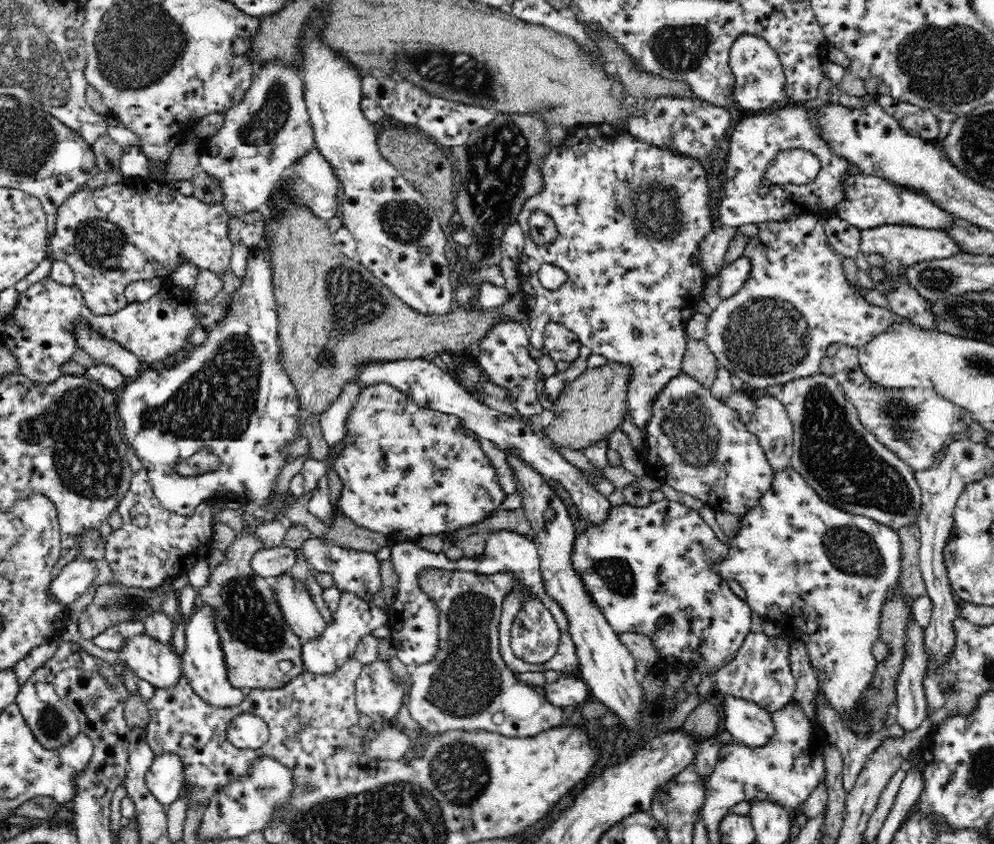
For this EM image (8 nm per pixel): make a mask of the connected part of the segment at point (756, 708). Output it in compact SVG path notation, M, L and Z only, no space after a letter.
M716 695L716 702L724 712L724 726L736 743L761 747L775 735L771 714L759 705L732 695Z

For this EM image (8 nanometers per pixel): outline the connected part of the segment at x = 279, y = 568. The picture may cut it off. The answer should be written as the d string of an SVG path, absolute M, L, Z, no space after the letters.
M274 546L266 549L259 547L253 551L251 568L256 575L273 579L284 574L296 564L296 552L294 549L284 546Z

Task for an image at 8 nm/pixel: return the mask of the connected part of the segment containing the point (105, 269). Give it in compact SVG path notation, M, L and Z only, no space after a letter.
M151 177L129 178L111 185L101 185L100 187L94 188L82 187L70 196L65 197L64 202L57 206L57 213L54 217L54 230L49 237L50 250L52 250L52 252L50 252L50 254L52 254L50 258L56 258L56 260L61 260L69 264L69 267L72 268L75 274L74 282L78 285L78 288L80 288L80 291L83 292L84 300L87 301L87 307L91 309L93 313L96 313L98 316L111 315L129 303L124 294L124 289L129 284L142 280L163 278L174 272L182 262L190 262L190 264L194 264L196 268L210 270L221 276L221 274L230 267L231 254L233 253L233 242L230 240L230 237L228 237L230 232L229 220L229 214L223 202L206 204L192 195L186 196L180 193L170 182L166 183L166 181L162 179L156 180L156 178Z

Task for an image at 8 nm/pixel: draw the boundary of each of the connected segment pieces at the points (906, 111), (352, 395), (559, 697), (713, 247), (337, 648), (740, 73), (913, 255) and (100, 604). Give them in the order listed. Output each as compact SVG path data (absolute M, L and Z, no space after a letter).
M886 95L876 98L876 101L884 112L895 118L912 136L930 141L938 140L940 122L935 112L915 104L900 102Z
M356 378L347 384L334 400L326 412L322 412L319 420L321 432L329 447L336 446L346 436L346 418L353 408L353 402L361 391L362 382Z
M565 674L555 681L544 684L544 695L548 701L555 706L566 708L568 706L581 707L590 700L588 685L579 675Z
M756 223L740 227L726 225L716 226L712 232L706 234L706 238L700 244L700 263L707 276L719 274L724 266L724 256L730 241L737 235L753 237L758 234L759 226Z
M349 590L340 591L338 608L332 613L332 622L325 625L320 634L303 643L302 660L304 670L313 673L334 672L344 661L355 656L355 652L363 636L370 635L383 624L390 624L389 614L384 608L376 607L372 602L362 600L360 596Z
M744 35L736 39L729 54L729 65L735 77L733 98L736 109L756 112L779 107L787 102L787 81L780 56L763 38Z
M888 224L885 227L860 230L860 234L860 250L864 256L878 252L884 261L900 272L904 270L904 266L916 264L917 261L947 259L964 253L959 241L942 230Z
M119 583L102 584L96 588L93 601L81 612L78 619L78 629L81 638L92 640L111 626L126 621L142 621L152 613L163 613L161 606L163 593L155 588L124 587Z

